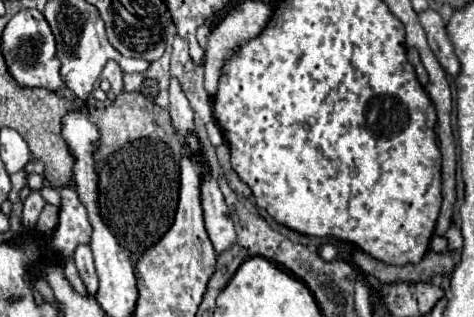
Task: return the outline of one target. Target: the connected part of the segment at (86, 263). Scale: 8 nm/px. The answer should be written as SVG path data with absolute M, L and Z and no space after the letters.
M78 246L78 250L74 252L74 264L80 272L80 278L88 290L90 296L96 296L98 292L98 278L96 278L96 270L94 270L94 260L92 260L92 250L90 246Z

